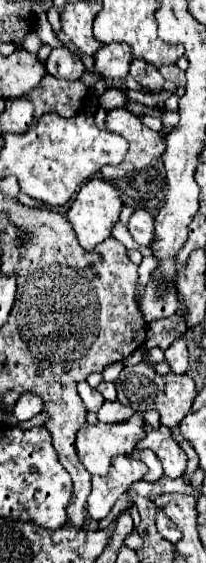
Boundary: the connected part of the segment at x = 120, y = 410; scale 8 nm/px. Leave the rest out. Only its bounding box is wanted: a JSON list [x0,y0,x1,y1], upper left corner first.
[97,401,135,423]

